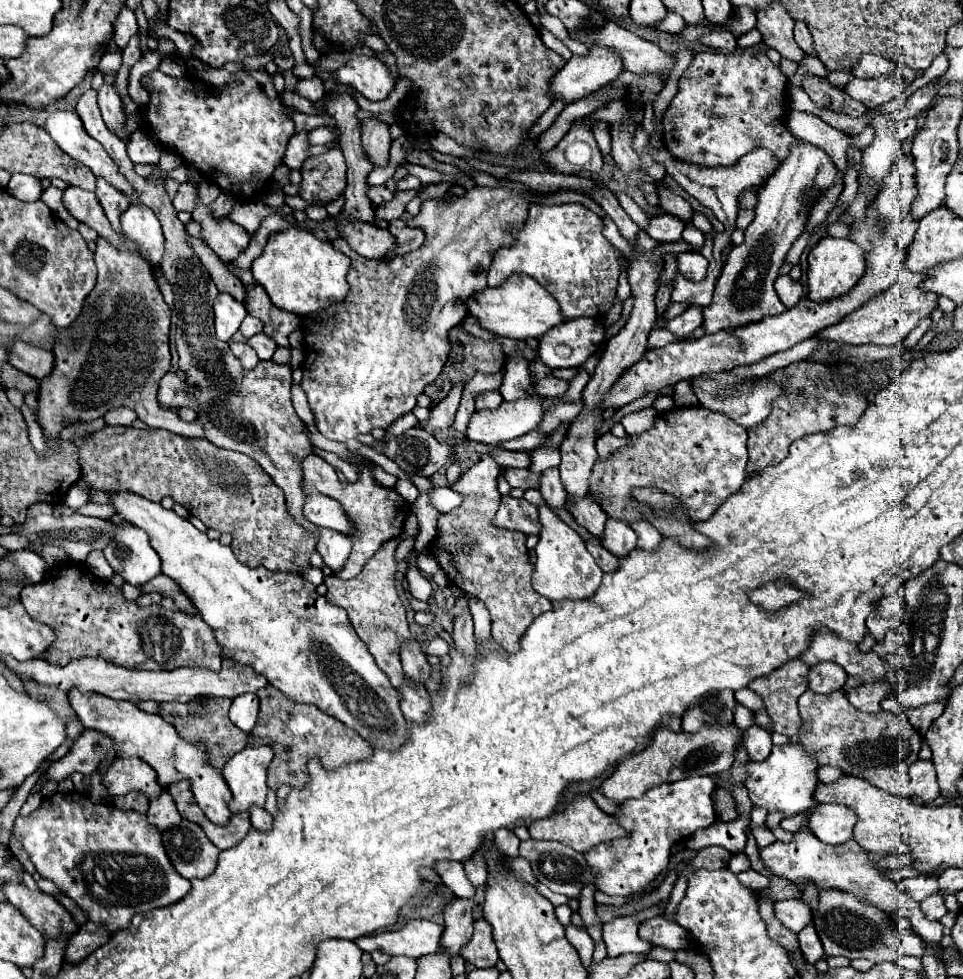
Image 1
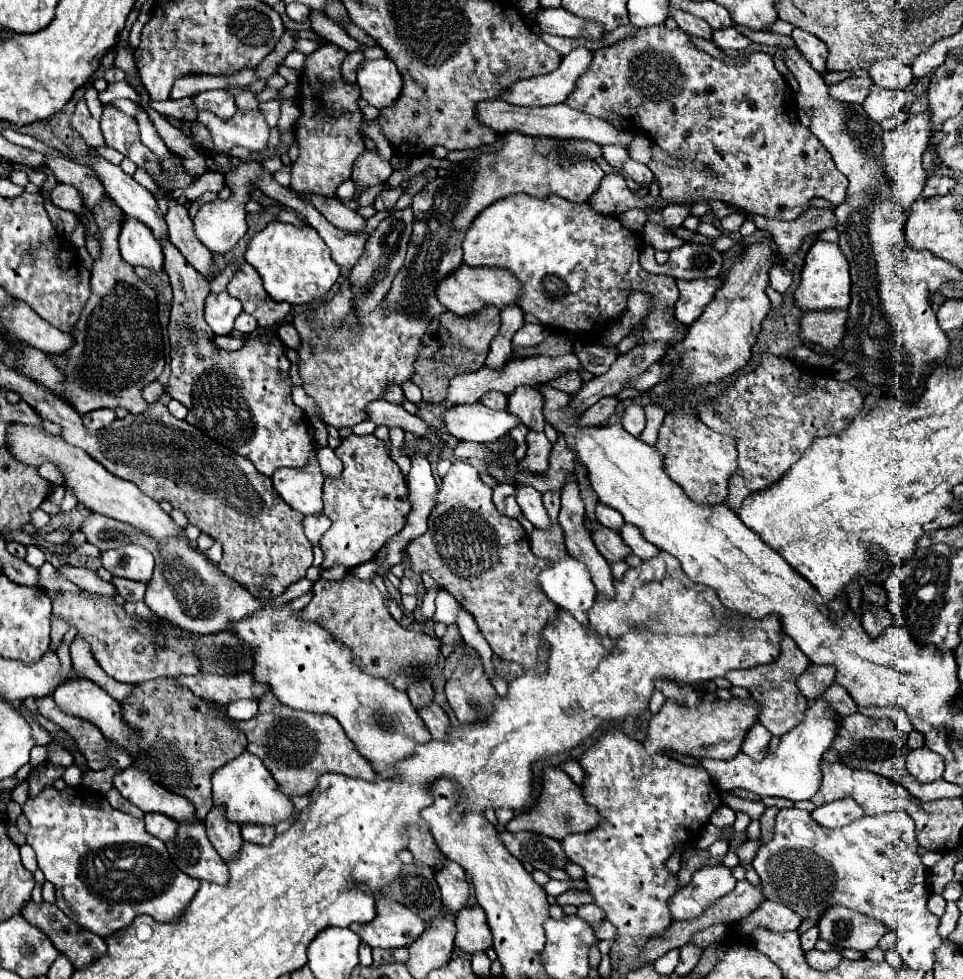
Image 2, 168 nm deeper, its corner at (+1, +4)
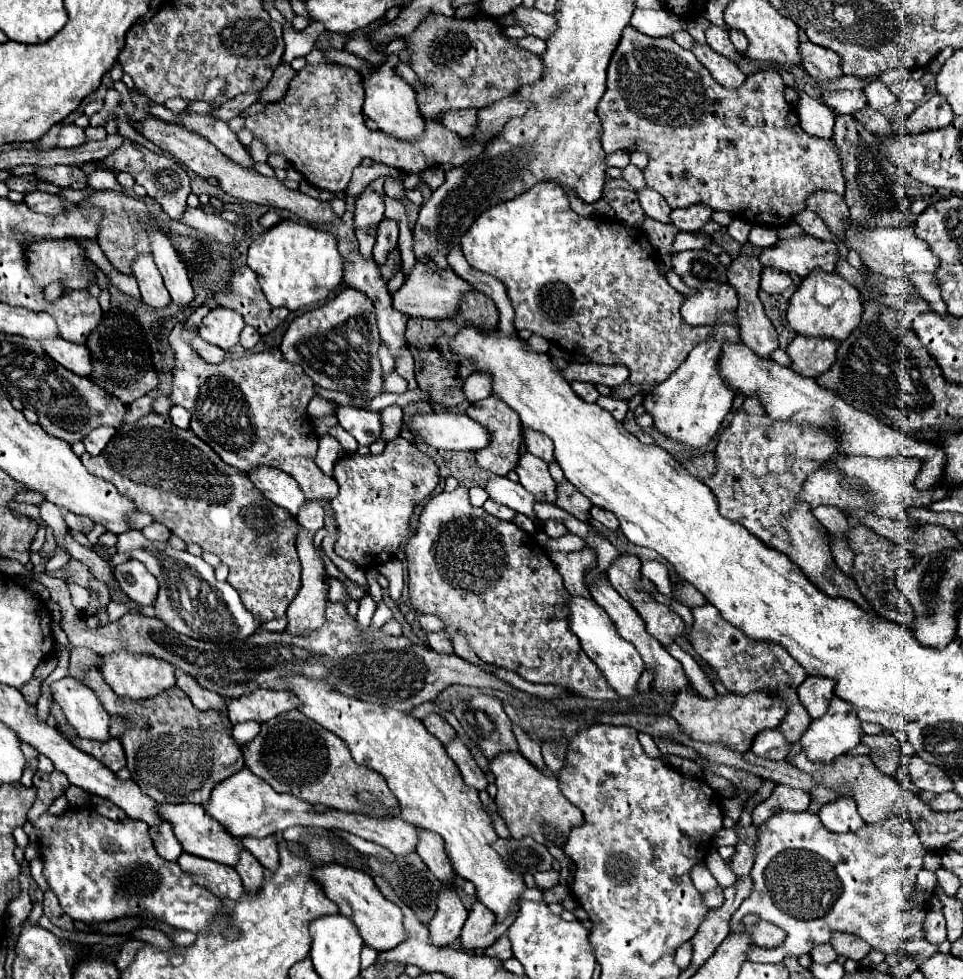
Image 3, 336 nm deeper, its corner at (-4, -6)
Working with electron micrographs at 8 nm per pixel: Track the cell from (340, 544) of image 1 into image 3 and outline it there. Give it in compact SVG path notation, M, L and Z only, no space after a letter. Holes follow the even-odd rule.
M308 501L300 513L296 515L296 521L310 533L314 535L316 531L320 531L324 527L324 509L316 503L316 501Z

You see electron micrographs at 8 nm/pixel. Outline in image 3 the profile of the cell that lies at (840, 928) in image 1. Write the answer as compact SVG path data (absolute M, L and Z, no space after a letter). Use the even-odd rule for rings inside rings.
M834 931L830 943L838 951L838 955L844 955L844 957L854 959L854 961L862 961L870 953L870 949L872 949L860 937L856 937L852 933L842 933L842 931Z

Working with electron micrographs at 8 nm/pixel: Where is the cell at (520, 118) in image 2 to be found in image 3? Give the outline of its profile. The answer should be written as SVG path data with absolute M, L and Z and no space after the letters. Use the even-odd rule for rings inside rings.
M462 109L462 111L448 111L440 117L446 127L462 137L474 137L478 129L478 109Z

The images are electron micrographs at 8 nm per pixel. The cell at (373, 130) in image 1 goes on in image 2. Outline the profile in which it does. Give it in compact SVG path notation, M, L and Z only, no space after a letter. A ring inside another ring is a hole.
M365 151L353 165L353 183L355 183L355 189L359 193L363 193L365 189L373 187L373 185L379 185L379 183L385 183L389 179L389 175L393 173L391 169L391 163L381 159L377 155L377 151Z

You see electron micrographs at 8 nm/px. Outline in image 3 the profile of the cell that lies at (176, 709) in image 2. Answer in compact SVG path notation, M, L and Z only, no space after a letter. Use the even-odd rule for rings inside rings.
M98 669L88 671L86 685L98 695L104 709L114 715L128 721L128 729L118 737L128 759L128 771L132 773L132 781L140 785L140 789L150 795L158 803L200 803L206 805L210 801L210 793L216 783L224 781L226 777L238 773L244 767L244 757L240 755L240 747L232 739L224 727L220 727L220 717L216 711L198 711L188 695L180 691L178 687L172 687L164 691L162 695L156 695L152 699L124 699L118 697L102 679Z

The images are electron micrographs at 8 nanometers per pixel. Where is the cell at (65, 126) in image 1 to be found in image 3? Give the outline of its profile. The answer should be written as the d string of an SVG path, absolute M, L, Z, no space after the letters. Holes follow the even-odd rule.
M146 225L148 239L150 239L150 251L154 255L154 261L164 277L166 289L170 291L170 297L180 305L190 305L194 299L194 291L186 273L184 263L180 261L176 249L172 247L170 237L156 225Z

